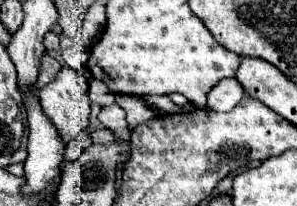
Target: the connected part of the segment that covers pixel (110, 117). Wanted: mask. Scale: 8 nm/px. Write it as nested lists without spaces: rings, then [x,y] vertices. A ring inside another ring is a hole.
[[[104,106],[102,112],[98,114],[98,120],[110,128],[112,132],[116,132],[116,136],[120,136],[122,140],[128,140],[130,130],[126,126],[126,118],[124,118],[124,110],[120,106]]]

